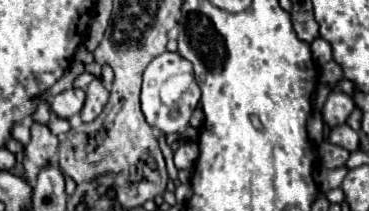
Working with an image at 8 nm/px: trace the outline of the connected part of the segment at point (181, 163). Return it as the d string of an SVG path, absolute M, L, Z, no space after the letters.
M181 142L179 148L175 150L175 166L181 170L181 168L187 168L191 170L195 166L195 160L199 158L199 146L197 142Z

